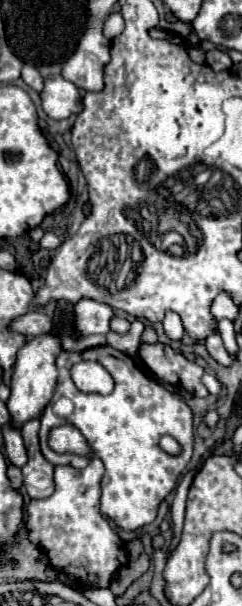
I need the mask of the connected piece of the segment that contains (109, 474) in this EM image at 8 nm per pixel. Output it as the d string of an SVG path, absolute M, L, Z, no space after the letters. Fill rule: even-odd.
M97 346L79 354L61 352L57 356L57 368L59 368L59 378L55 386L55 396L51 404L47 404L41 416L39 442L41 442L43 456L53 466L71 464L73 468L85 468L87 464L83 456L55 454L47 446L47 436L53 426L59 426L63 421L75 424L81 430L81 434L87 438L95 454L105 464L105 474L101 478L103 516L113 520L119 530L127 530L127 532L133 532L145 524L151 524L157 518L161 500L175 488L179 474L185 470L187 462L191 460L191 454L193 454L191 408L185 404L185 400L179 394L169 392L167 388L163 388L163 384L143 374L127 354L111 346ZM79 360L97 360L113 376L115 390L109 396L99 396L99 394L87 396L75 390L75 384L69 376L69 368ZM163 434L169 434L171 438L175 438L183 450L175 456L163 452L159 448L159 438Z

